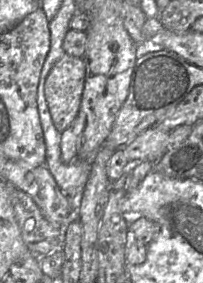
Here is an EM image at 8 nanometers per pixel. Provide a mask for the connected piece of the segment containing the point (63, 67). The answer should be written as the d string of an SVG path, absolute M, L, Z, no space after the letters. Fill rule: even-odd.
M64 54L45 79L44 96L53 124L60 133L70 126L79 112L85 71L83 57Z

